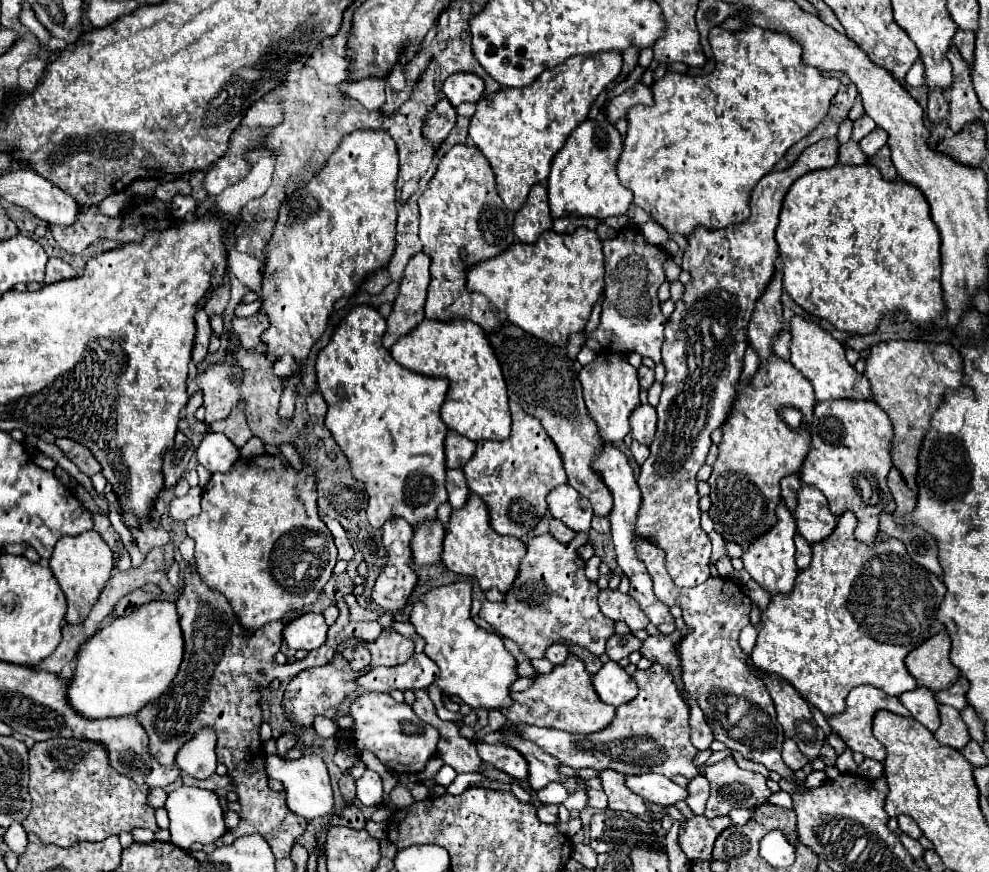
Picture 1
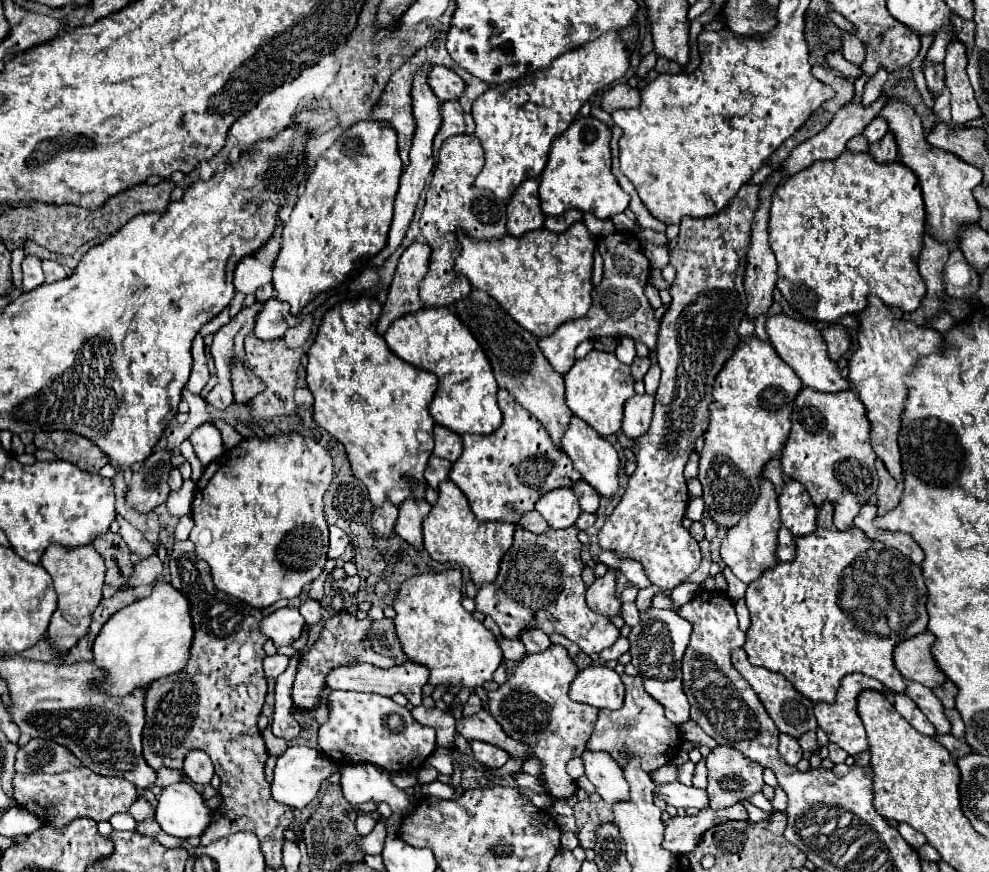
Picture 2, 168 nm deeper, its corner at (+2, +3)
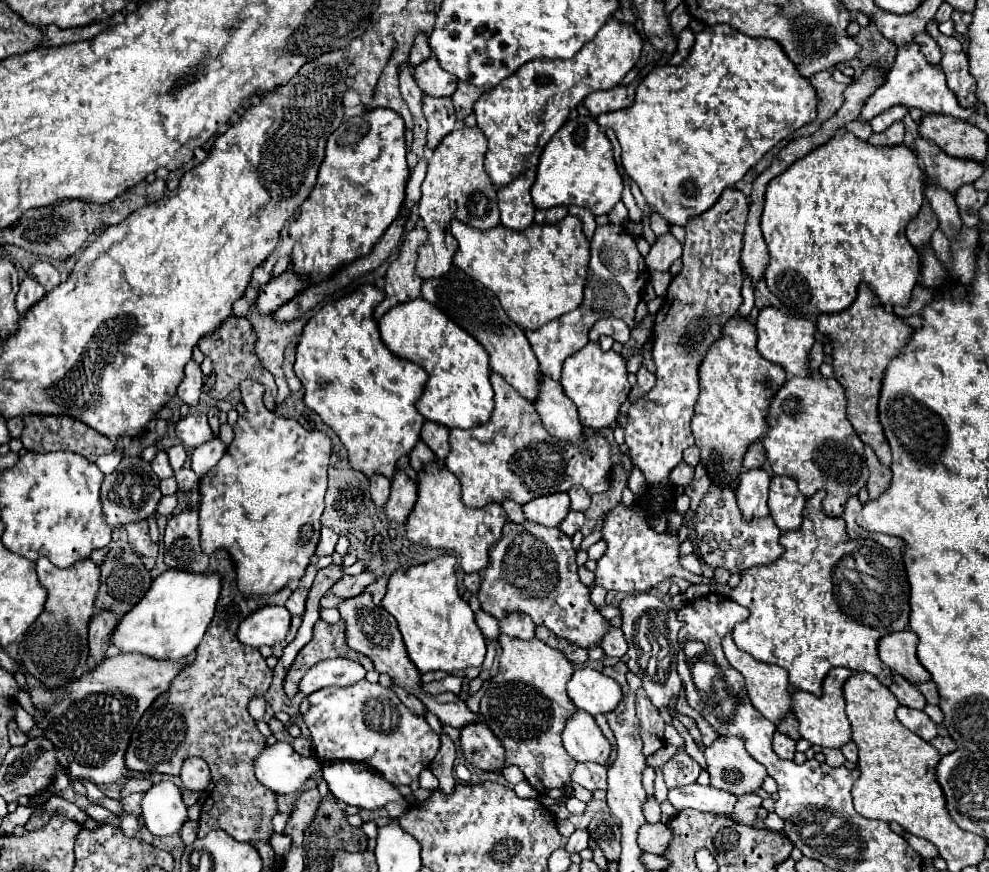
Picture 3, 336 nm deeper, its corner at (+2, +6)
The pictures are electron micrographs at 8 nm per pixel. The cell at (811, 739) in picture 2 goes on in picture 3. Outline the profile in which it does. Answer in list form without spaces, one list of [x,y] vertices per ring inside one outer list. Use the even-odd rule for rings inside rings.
[[[788,714],[788,718],[784,718],[782,722],[778,722],[778,724],[776,724],[776,730],[782,732],[782,734],[788,734],[788,736],[794,738],[794,740],[800,740],[800,734],[798,734],[798,720],[796,720],[792,714]]]

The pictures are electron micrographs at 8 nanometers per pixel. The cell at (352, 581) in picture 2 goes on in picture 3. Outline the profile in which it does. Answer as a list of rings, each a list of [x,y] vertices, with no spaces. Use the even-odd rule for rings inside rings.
[[[364,570],[362,574],[358,576],[344,576],[342,580],[338,580],[334,586],[332,586],[332,592],[338,596],[338,598],[352,598],[356,594],[362,594],[364,588],[368,584],[372,584],[376,580],[374,572],[370,570]]]

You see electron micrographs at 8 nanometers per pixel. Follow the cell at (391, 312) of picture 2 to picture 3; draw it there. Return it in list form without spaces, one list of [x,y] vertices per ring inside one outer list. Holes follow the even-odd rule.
[[[416,226],[414,230],[408,232],[406,240],[400,246],[398,258],[390,264],[386,272],[386,288],[384,288],[386,298],[374,310],[376,320],[380,320],[392,306],[420,296],[422,278],[416,274],[416,260],[418,260],[418,246],[426,238],[428,238],[428,232],[424,226]]]

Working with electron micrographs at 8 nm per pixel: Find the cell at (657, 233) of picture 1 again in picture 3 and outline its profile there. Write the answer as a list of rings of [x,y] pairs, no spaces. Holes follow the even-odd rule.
[[[672,234],[658,236],[656,244],[650,248],[650,254],[646,256],[646,266],[650,272],[664,272],[672,266],[674,260],[682,256],[682,244]]]

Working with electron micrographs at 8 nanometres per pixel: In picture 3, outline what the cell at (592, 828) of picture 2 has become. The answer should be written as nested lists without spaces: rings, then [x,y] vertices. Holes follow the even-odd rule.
[[[576,830],[570,838],[568,838],[568,844],[566,844],[566,850],[568,854],[574,854],[574,852],[580,852],[588,846],[588,832],[586,830]]]

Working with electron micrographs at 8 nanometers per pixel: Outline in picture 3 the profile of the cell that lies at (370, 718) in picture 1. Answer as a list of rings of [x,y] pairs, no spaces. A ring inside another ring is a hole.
[[[362,680],[344,688],[330,686],[310,694],[308,702],[310,708],[302,714],[302,720],[310,730],[314,752],[320,762],[364,762],[392,786],[402,786],[416,780],[440,748],[440,736],[428,726],[424,716],[412,714],[390,688],[380,684]]]

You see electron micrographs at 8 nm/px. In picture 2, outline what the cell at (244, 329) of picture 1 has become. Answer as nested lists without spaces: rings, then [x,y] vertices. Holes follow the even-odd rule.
[[[268,299],[264,307],[258,311],[252,335],[262,341],[278,339],[286,333],[286,329],[296,327],[298,323],[300,323],[300,317],[290,315],[290,305],[278,299]]]

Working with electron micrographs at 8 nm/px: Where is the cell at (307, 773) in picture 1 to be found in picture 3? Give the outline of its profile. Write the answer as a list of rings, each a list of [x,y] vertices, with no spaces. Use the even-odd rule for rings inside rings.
[[[276,742],[266,746],[258,758],[254,758],[254,774],[260,784],[276,794],[292,794],[320,770],[314,756],[300,756],[288,742]]]

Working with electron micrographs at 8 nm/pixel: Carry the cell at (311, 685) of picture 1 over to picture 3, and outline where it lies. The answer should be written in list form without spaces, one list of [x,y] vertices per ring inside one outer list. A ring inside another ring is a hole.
[[[318,620],[314,624],[314,636],[312,640],[298,652],[294,664],[290,666],[290,670],[286,672],[284,678],[284,692],[288,696],[298,694],[298,682],[300,678],[308,672],[308,668],[312,668],[314,664],[318,664],[324,658],[348,658],[348,660],[362,660],[362,666],[366,670],[374,670],[374,664],[367,656],[348,648],[346,640],[344,640],[344,622],[336,622],[336,624],[328,624]]]

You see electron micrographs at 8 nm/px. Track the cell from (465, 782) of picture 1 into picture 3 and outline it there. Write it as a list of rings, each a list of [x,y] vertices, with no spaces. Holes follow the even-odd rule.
[[[426,768],[422,774],[420,774],[420,786],[424,788],[424,790],[436,790],[438,788],[438,778]]]

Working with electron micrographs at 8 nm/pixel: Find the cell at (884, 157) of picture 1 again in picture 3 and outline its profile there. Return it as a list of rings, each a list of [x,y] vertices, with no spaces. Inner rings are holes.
[[[894,122],[882,134],[872,134],[868,138],[868,142],[874,146],[898,146],[898,144],[902,144],[902,138],[904,138],[904,124]]]

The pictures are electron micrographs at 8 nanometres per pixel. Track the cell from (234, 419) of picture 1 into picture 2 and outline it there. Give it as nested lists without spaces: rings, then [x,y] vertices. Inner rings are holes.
[[[236,365],[232,369],[232,373],[234,373],[232,389],[234,389],[234,401],[236,403],[248,403],[254,397],[254,393],[258,393],[258,391],[264,389],[262,381],[248,367]]]

